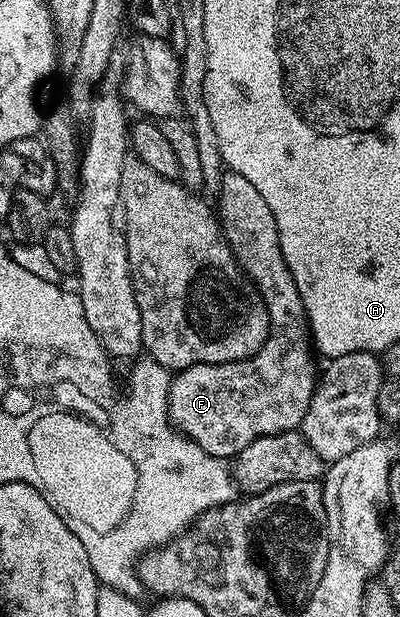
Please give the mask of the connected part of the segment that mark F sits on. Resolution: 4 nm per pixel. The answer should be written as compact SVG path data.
M231 170L225 172L218 200L220 200L220 205L218 204L220 222L224 228L226 241L233 249L234 256L243 271L253 279L255 287L266 302L266 308L270 314L270 338L272 339L270 347L274 347L274 351L278 351L278 347L282 347L282 351L288 349L290 359L294 359L294 363L290 363L290 371L294 371L294 387L290 387L290 407L262 407L262 403L258 403L258 395L254 395L254 391L246 387L246 371L238 371L238 367L221 367L219 363L193 363L191 367L177 372L171 378L170 421L174 425L174 430L191 439L196 445L200 445L200 449L204 449L209 455L215 455L217 459L229 460L260 437L301 428L304 413L314 396L316 369L314 373L315 356L312 354L312 339L308 334L306 309L302 304L296 281L290 272L290 266L286 264L286 258L280 249L276 217L272 217L272 209L268 209L268 201L260 197L252 181L240 177L240 173Z

